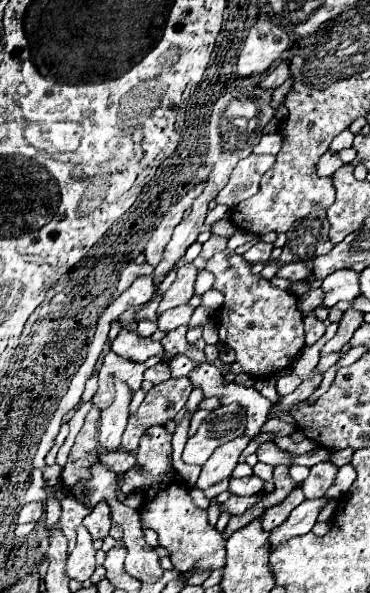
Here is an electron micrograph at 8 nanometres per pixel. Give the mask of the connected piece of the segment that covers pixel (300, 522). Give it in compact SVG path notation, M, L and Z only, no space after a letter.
M320 497L320 499L304 501L302 505L298 505L298 507L290 513L290 517L288 517L288 521L286 521L284 525L280 525L280 527L276 527L274 531L270 531L272 549L278 547L280 543L284 543L284 541L290 539L290 537L308 533L308 531L314 527L318 513L326 507L328 501L330 501L328 497Z

